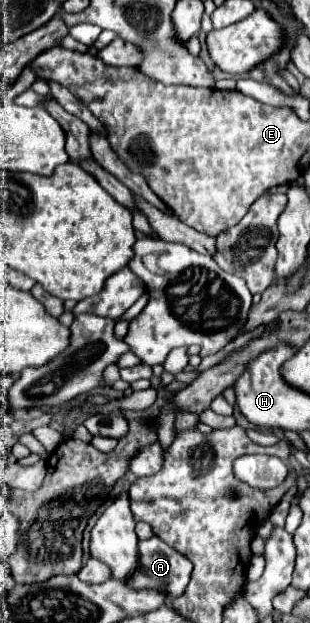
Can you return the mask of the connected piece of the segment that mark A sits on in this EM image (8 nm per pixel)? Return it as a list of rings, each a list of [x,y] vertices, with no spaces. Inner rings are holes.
[[[152,537],[138,543],[138,571],[126,581],[132,589],[158,589],[166,593],[166,599],[176,599],[184,593],[192,563],[166,545],[162,539]]]

